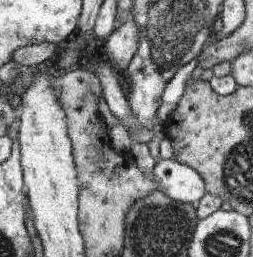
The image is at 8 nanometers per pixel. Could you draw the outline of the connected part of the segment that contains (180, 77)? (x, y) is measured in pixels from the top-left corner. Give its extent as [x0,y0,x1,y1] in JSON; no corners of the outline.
[157,55,200,125]

